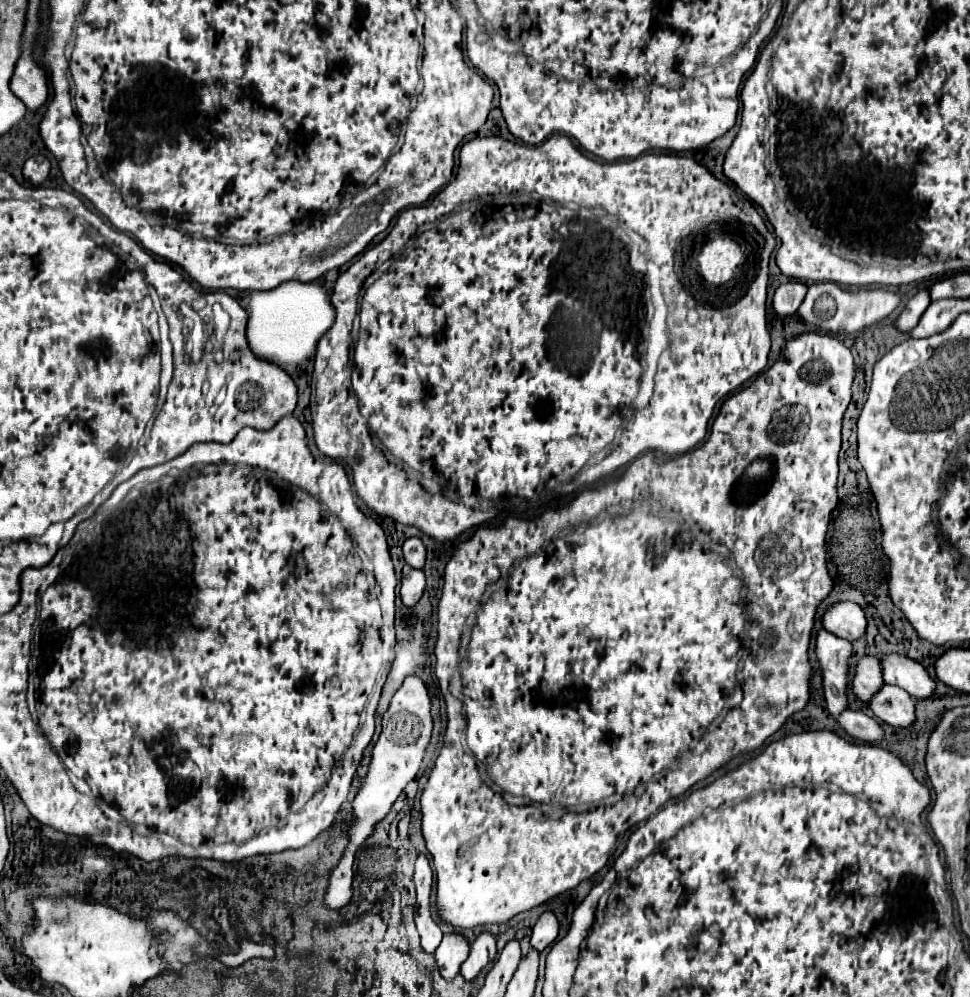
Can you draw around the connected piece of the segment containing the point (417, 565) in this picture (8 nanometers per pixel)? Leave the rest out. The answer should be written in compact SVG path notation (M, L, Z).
M410 537L404 541L402 545L404 551L404 559L408 565L412 565L414 569L422 569L424 561L426 561L426 547L418 537Z

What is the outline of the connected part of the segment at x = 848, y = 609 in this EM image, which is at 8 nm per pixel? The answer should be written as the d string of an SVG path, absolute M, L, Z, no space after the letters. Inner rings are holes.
M836 603L824 615L824 629L846 641L856 641L866 633L864 611L856 603Z

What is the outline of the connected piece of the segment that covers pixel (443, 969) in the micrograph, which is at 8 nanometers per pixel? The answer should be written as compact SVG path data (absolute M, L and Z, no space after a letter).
M444 935L440 947L436 949L436 963L440 967L440 975L446 981L452 981L460 973L460 965L468 959L470 945L462 935Z

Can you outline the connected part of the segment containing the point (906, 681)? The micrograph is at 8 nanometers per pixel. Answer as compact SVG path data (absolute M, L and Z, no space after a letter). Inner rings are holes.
M892 653L882 659L882 669L884 669L884 681L888 685L902 687L904 691L910 693L910 697L930 699L934 695L936 689L934 679L914 659Z

